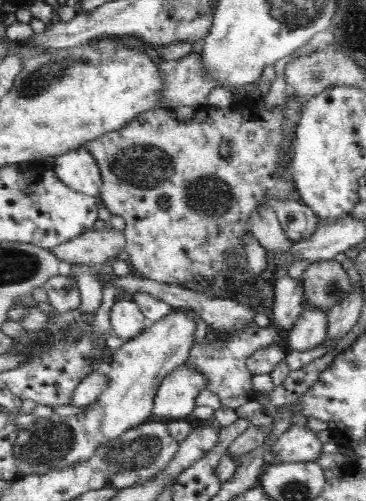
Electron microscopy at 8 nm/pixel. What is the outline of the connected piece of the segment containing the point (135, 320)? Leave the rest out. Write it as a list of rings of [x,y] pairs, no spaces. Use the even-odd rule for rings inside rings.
[[[118,299],[110,314],[113,334],[121,338],[123,343],[138,337],[147,327],[145,315],[133,300]]]

